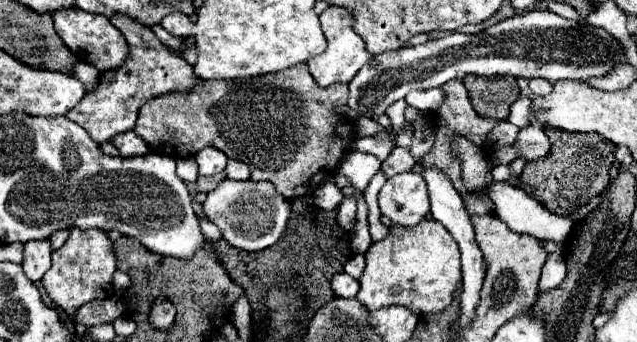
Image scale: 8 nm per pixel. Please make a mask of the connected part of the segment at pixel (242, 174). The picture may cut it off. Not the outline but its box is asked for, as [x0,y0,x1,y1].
[227,159,249,181]

